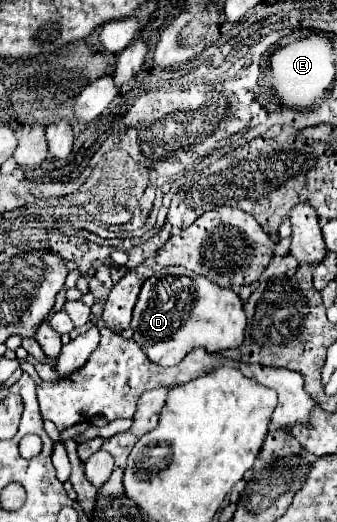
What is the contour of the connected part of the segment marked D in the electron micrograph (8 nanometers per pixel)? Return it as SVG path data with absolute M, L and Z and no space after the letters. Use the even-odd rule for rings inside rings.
M170 266L144 282L130 328L134 330L134 342L142 346L150 362L170 368L194 348L204 348L210 354L238 348L244 340L246 316L242 300L232 288L220 288L186 268Z

